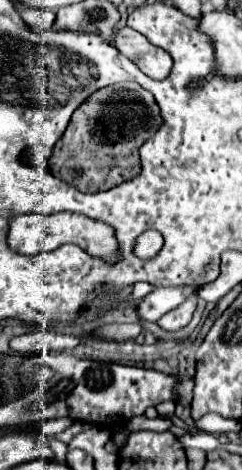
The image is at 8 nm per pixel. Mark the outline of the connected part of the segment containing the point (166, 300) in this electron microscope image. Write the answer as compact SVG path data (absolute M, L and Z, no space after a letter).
M157 287L141 299L137 305L137 315L141 321L157 321L194 292L193 287Z

